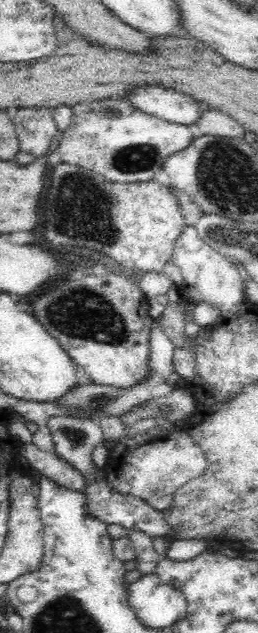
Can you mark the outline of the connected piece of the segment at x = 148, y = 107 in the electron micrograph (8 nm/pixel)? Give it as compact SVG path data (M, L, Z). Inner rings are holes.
M162 85L134 87L134 91L128 95L128 101L142 113L180 125L192 125L202 115L198 100Z

